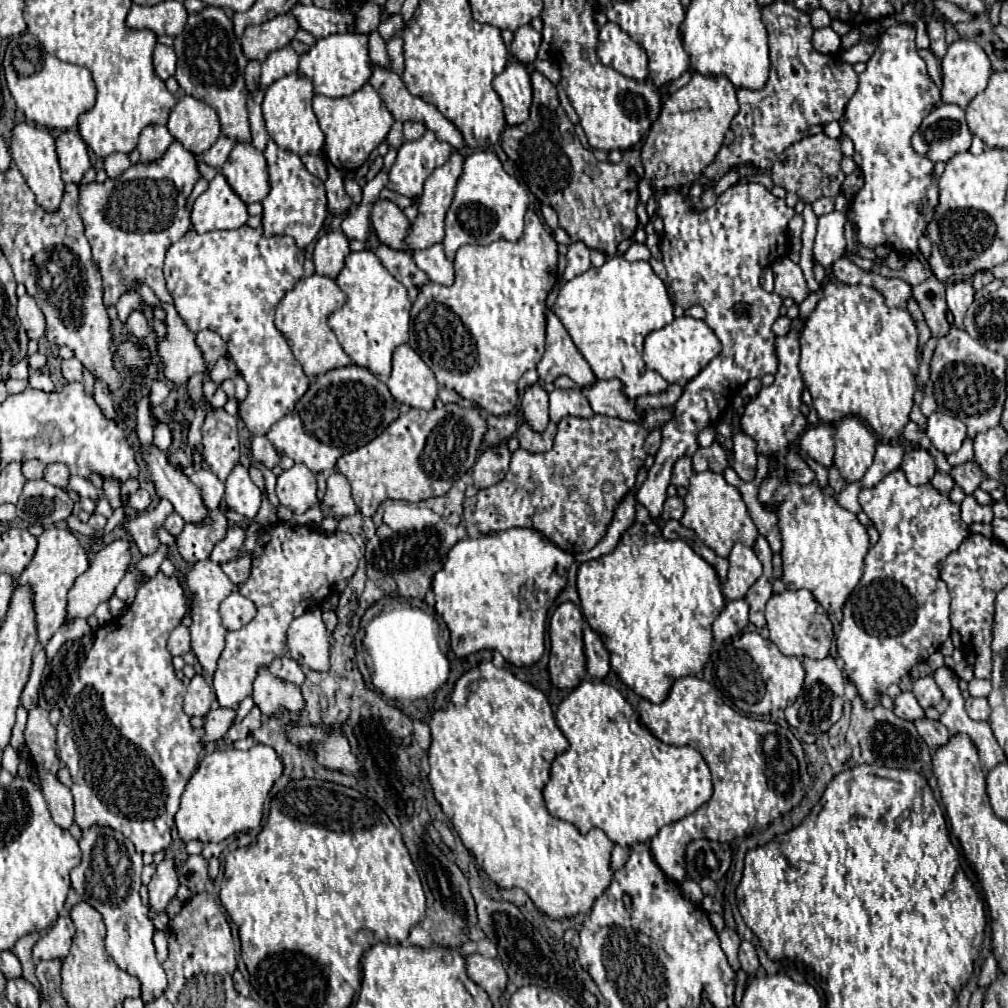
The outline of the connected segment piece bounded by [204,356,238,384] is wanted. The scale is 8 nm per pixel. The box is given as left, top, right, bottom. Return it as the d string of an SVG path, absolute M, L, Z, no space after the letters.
M227 356L219 358L210 373L205 377L204 383L213 380L222 383L228 378L234 379L238 375L238 371L233 360Z

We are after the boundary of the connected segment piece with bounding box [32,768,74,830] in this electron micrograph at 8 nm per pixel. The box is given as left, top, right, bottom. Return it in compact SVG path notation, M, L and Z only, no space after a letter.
M34 768L32 776L36 776L42 784L42 792L48 802L48 810L52 814L52 820L60 828L68 830L74 822L74 802L72 802L70 790L64 784L60 784L60 780L52 778L52 774L44 774L44 770Z

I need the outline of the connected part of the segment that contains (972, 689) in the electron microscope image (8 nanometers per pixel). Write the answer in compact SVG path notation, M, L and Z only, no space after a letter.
M972 678L968 682L968 692L972 697L987 697L992 690L990 680Z

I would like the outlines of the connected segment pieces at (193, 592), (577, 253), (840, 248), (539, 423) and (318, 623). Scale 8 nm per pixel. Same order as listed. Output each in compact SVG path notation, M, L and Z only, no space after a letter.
M198 562L192 564L184 576L184 588L190 596L190 616L192 616L192 652L196 654L198 662L202 664L202 670L206 676L212 676L216 670L216 662L224 650L224 636L226 628L222 626L222 619L219 612L220 602L234 590L234 584L230 578L222 572L222 568L214 562L204 562L200 576L198 576Z
M572 242L568 246L566 258L568 258L568 266L566 266L564 273L558 277L558 284L560 286L564 286L576 274L582 274L584 270L590 268L590 248L584 242Z
M830 212L818 218L818 234L814 242L814 262L828 266L836 262L846 252L846 240L844 240L844 212Z
M534 384L522 396L522 416L534 432L544 432L548 426L548 392Z
M312 608L288 628L288 652L304 668L330 670L330 632L324 626L322 610Z

